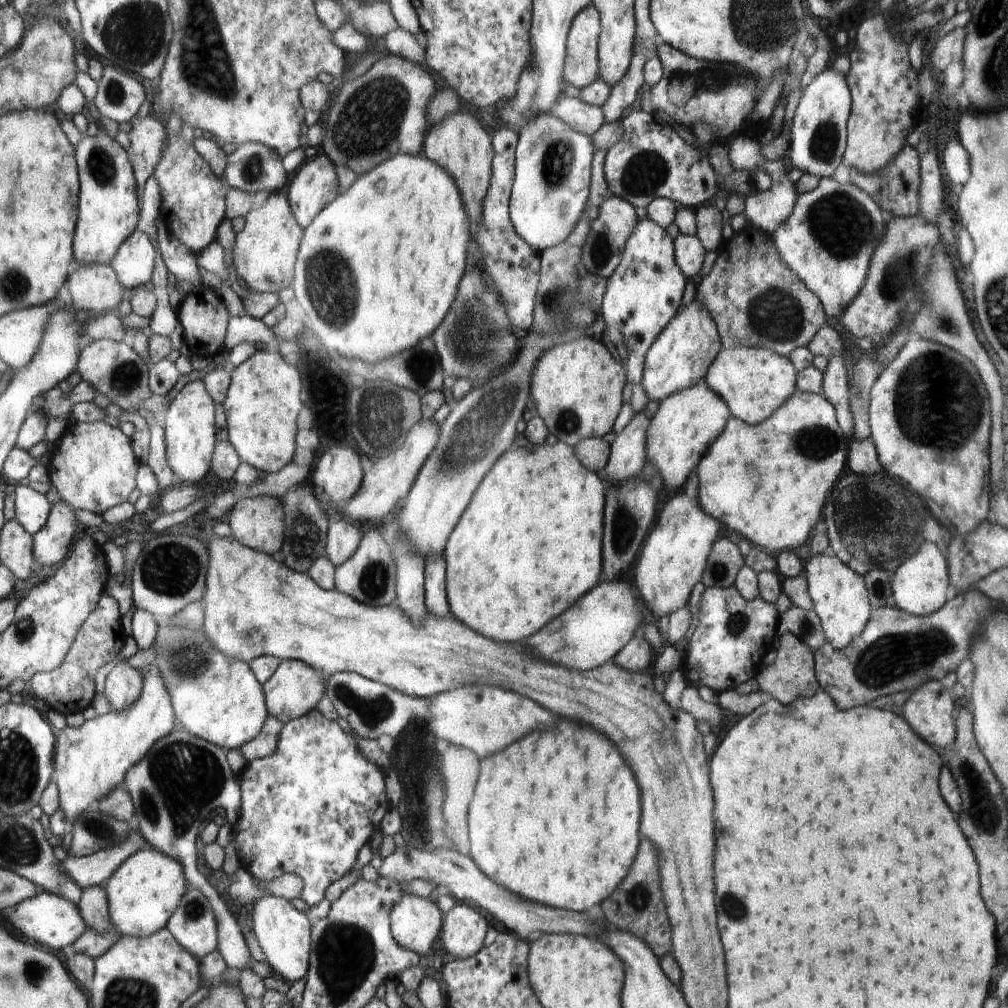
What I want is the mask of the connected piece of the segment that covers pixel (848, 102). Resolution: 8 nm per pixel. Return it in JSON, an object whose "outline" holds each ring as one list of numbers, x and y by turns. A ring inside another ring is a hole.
{"outline":[[833,68,814,77,801,92,790,127,791,141,786,152,788,166,818,177,831,177,838,164,844,160,848,146,848,122,852,109,852,96,845,77]]}

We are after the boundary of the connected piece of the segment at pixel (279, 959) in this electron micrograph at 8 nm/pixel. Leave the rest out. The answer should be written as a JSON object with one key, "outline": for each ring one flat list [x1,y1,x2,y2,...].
{"outline":[[266,895,250,907,253,931,259,945,266,955,265,961,276,971,277,976,288,983,295,983,309,972,310,952,310,922,302,912,298,912,288,899,276,898,276,895]]}

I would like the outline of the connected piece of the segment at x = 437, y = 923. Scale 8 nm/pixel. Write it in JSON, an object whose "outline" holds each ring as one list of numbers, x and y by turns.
{"outline":[[405,895,393,908,392,933,399,945,426,956,442,928,440,910,430,898]]}

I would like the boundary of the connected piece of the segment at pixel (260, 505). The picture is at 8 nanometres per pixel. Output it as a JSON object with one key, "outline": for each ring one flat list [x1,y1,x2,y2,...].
{"outline":[[263,496,238,499,228,514,228,523,232,529,231,536,243,545,258,552,273,555,280,552,285,540,285,508,279,497]]}

